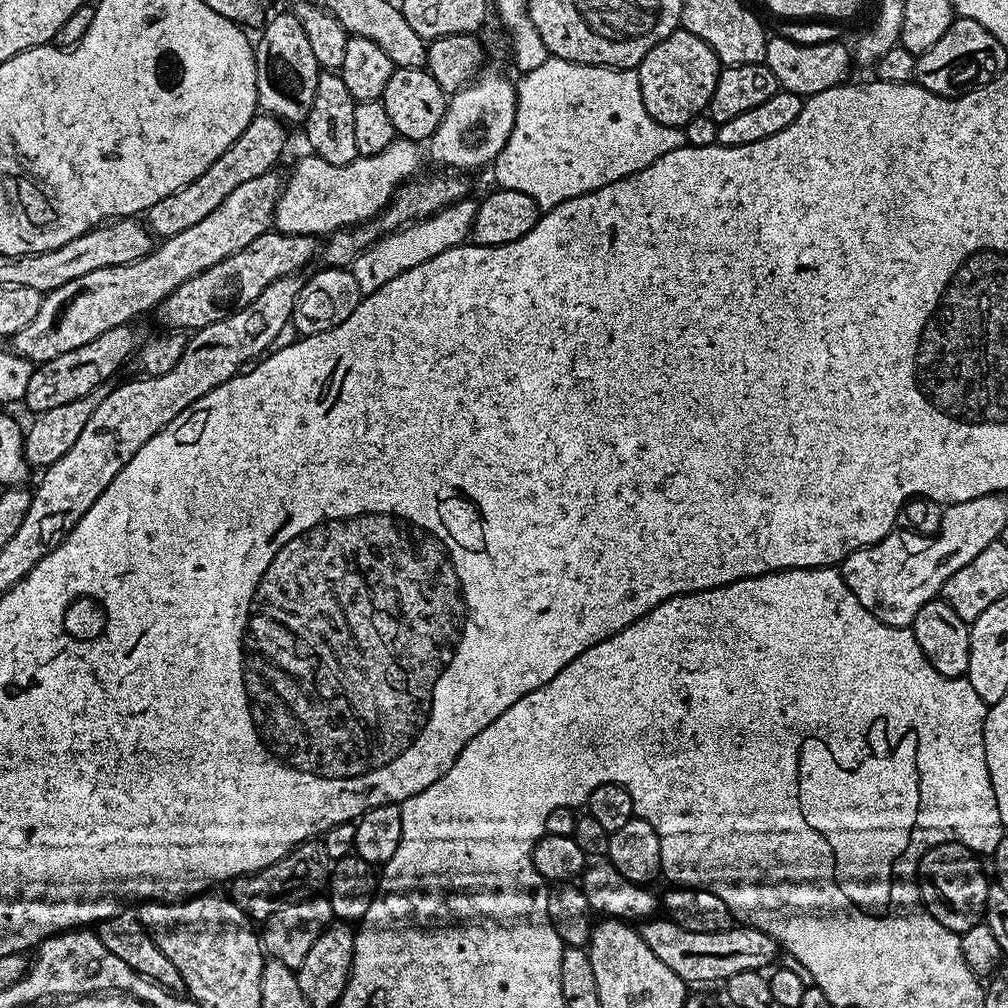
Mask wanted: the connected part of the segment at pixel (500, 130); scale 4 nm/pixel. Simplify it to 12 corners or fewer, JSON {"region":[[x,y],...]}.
{"region":[[481,71],[451,93],[428,156],[491,165],[516,117],[516,85]]}

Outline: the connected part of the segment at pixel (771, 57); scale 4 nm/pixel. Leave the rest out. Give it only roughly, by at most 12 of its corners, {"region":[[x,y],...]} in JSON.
{"region":[[768,36],[764,63],[805,98],[839,88],[854,56],[844,44]]}

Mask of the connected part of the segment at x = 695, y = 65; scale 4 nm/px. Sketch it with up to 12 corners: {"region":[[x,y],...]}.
{"region":[[681,27],[638,65],[650,118],[675,128],[707,109],[721,67]]}

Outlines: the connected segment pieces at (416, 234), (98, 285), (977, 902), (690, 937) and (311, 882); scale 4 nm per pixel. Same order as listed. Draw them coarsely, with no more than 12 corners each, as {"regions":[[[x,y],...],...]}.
{"regions":[[[475,199],[375,240],[350,265],[361,293],[465,243]],[[275,171],[133,264],[90,270],[10,337],[39,366],[159,309],[273,227]],[[977,853],[920,859],[920,900],[946,930],[981,924],[990,883]],[[645,919],[642,942],[685,985],[777,963],[757,928],[698,934]],[[319,839],[231,881],[230,898],[263,922],[321,895],[333,861]]]}

